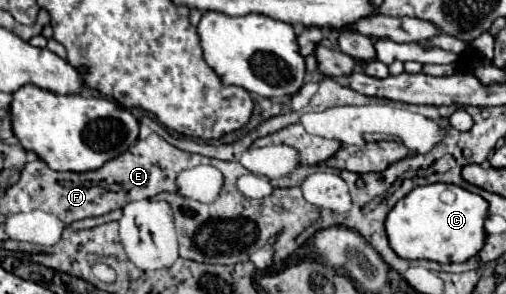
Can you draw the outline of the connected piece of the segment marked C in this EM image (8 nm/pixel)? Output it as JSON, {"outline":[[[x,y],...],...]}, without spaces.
{"outline":[[[455,184],[419,186],[391,208],[385,220],[385,232],[395,254],[405,260],[425,258],[439,264],[465,262],[485,244],[483,222],[487,218],[487,206],[479,194]]]}

